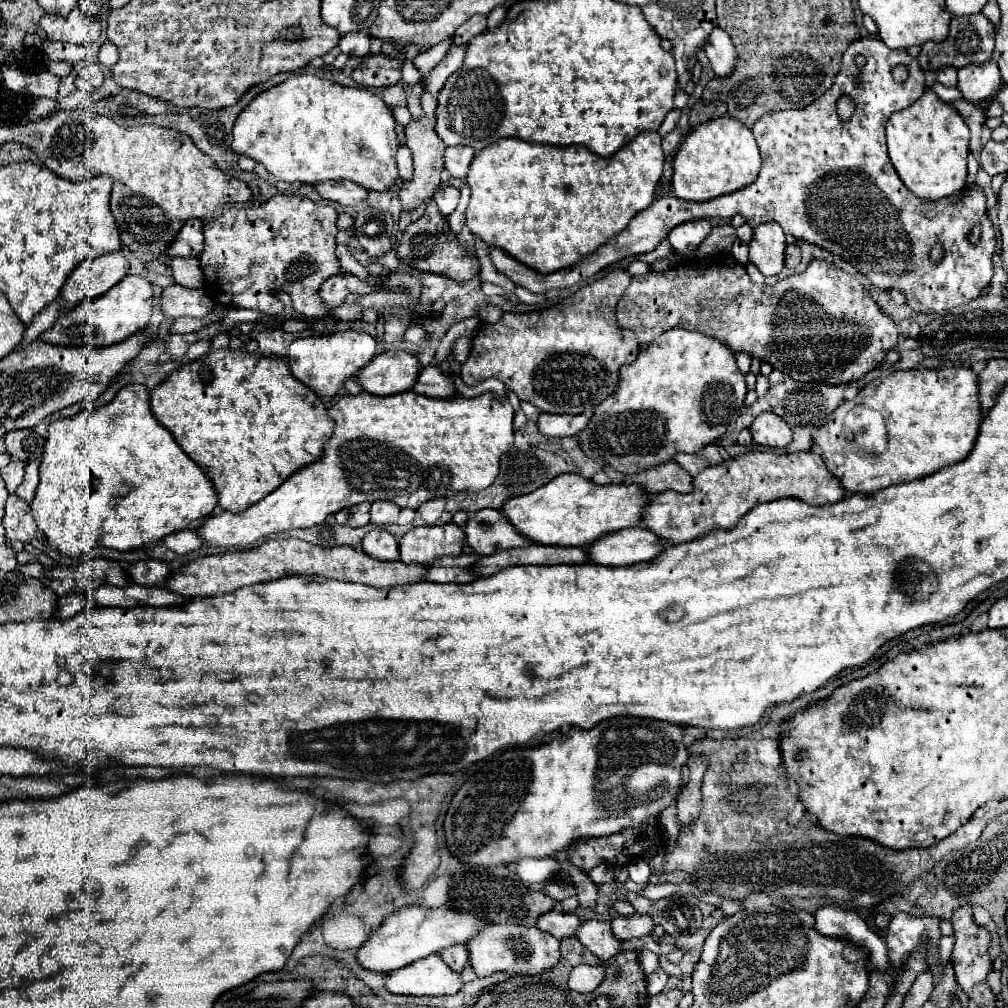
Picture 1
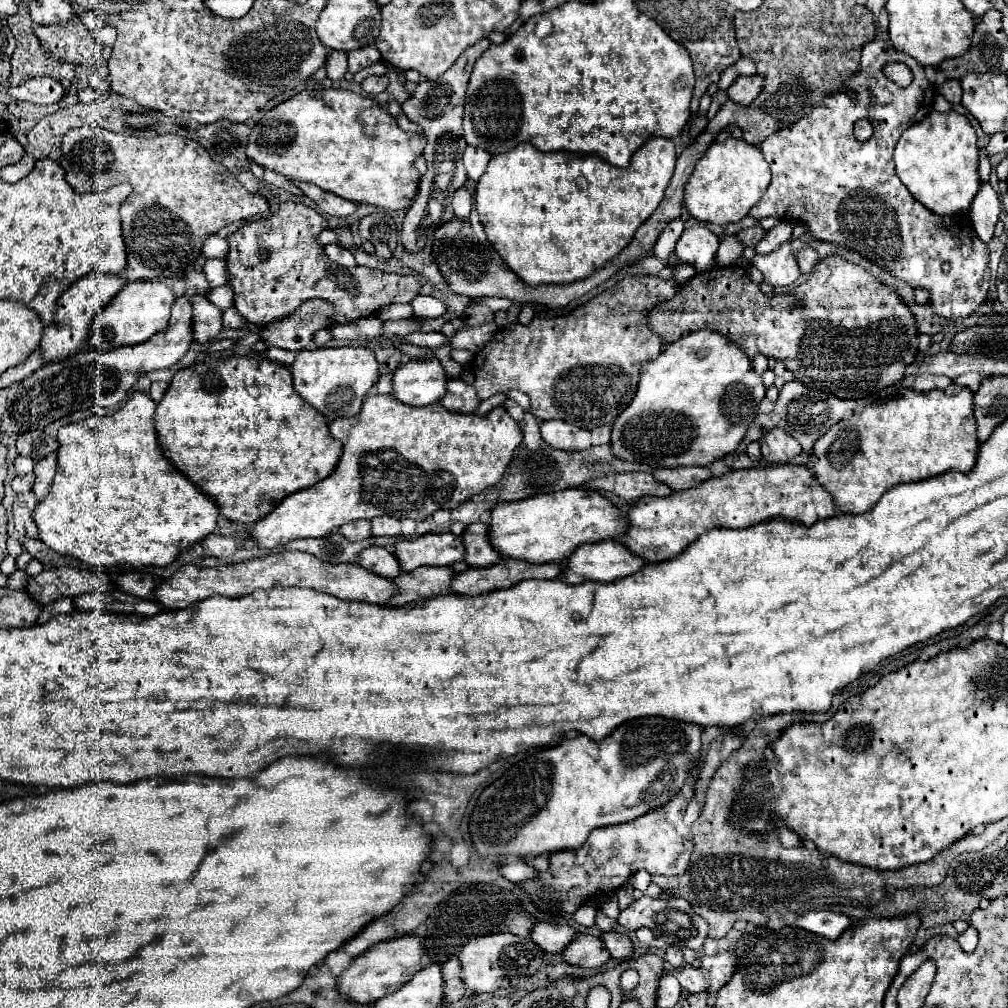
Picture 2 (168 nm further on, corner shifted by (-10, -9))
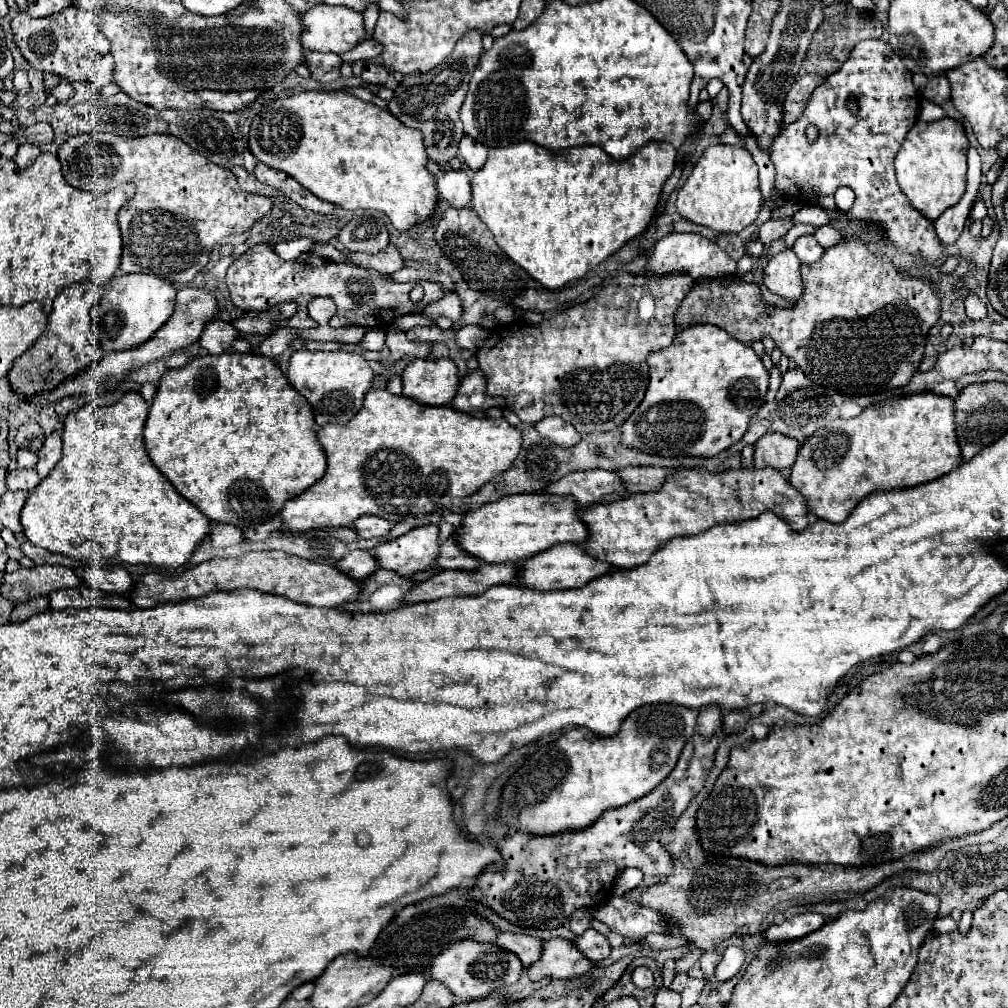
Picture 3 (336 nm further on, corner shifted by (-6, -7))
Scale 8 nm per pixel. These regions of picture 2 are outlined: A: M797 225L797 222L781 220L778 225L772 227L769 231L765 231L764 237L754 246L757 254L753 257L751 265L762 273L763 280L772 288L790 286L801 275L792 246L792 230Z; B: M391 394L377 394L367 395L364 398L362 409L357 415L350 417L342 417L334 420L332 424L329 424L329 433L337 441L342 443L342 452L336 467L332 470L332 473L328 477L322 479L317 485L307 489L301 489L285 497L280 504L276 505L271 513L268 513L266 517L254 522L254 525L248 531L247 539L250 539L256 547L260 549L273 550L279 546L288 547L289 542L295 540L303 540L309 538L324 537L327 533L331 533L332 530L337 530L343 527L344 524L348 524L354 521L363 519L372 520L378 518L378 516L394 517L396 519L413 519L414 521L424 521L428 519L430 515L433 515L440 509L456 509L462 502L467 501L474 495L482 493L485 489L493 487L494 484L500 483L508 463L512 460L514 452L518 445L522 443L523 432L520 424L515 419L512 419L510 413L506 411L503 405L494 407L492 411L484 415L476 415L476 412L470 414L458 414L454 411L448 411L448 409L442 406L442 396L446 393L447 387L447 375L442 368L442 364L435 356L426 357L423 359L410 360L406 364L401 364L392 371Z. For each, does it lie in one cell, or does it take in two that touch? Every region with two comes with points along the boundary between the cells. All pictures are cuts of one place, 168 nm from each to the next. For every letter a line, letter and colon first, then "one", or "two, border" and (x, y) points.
A: two, border (791, 239), (782, 242), (767, 253), (757, 254)
B: two, border (390, 394), (402, 402), (411, 405), (440, 402)

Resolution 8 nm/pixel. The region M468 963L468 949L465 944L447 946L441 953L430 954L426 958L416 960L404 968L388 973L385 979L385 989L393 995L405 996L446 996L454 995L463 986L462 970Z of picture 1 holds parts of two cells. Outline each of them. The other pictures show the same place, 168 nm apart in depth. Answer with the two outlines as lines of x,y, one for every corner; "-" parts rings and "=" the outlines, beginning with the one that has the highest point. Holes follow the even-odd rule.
465,944
447,946
441,953
441,958
453,973
461,973
468,963
468,949
=
435,953
416,960
395,973
388,973
385,989
393,995
446,996
461,990
462,982
462,975
449,970
441,955

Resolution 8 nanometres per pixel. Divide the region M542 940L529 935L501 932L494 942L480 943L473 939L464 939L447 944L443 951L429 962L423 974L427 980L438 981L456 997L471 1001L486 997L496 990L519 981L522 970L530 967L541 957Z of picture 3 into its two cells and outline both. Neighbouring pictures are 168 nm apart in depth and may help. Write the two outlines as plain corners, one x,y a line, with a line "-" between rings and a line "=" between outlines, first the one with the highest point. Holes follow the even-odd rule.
501,932
493,944
498,946
499,949
511,951
514,955
517,955
522,966
527,968
541,957
542,942
542,940
529,935
=
464,939
447,944
422,972
427,976
427,980
438,981
454,996
471,1001
486,997
496,990
515,985
519,981
523,969
525,967
522,966
520,959
511,951
499,949
493,942
480,943
473,939

